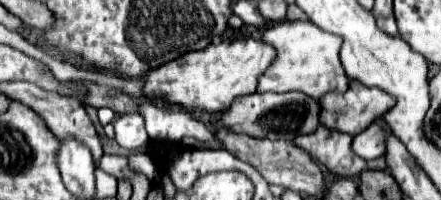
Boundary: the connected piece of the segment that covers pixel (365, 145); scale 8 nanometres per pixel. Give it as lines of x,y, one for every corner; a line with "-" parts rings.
384,122
370,124
362,134
354,136
352,152
366,162
382,156
384,154
384,138
388,132
390,132
390,128

